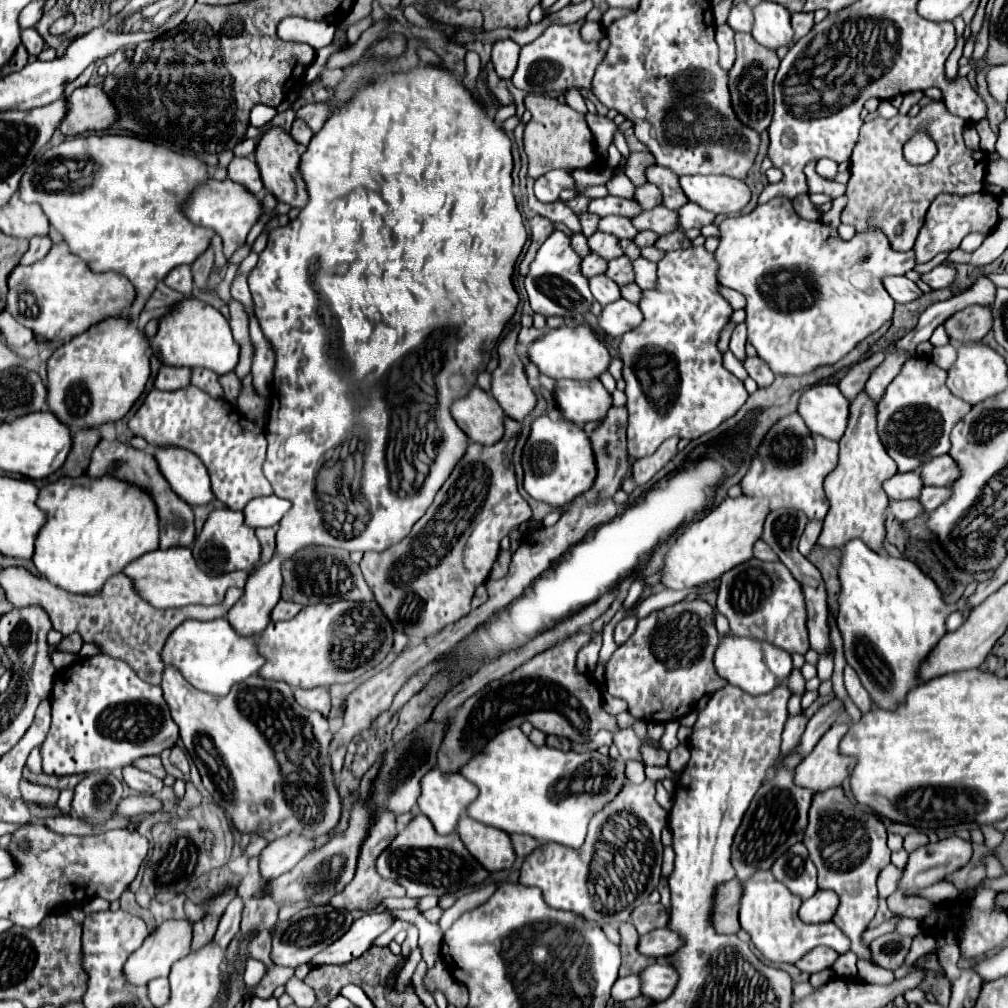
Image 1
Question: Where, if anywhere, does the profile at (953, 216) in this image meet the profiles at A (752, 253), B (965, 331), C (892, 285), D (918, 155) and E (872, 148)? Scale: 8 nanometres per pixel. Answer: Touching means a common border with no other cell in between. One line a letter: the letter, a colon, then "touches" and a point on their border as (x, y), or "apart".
A: touches (914, 256)
B: apart
C: apart
D: apart
E: touches (931, 204)

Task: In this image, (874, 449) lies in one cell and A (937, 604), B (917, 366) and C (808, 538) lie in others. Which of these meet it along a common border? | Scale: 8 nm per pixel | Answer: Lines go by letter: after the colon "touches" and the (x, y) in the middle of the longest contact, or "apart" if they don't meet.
A: touches (865, 545)
B: touches (881, 441)
C: touches (820, 533)

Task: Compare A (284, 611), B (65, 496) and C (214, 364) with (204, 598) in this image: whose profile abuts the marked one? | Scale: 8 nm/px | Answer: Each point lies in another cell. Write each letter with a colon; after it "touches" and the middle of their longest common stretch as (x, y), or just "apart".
A: apart
B: touches (138, 557)
C: apart

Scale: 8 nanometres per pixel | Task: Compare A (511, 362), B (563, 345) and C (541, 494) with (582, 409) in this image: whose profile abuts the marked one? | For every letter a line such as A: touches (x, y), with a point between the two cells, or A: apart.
A: apart
B: touches (568, 379)
C: touches (576, 423)

